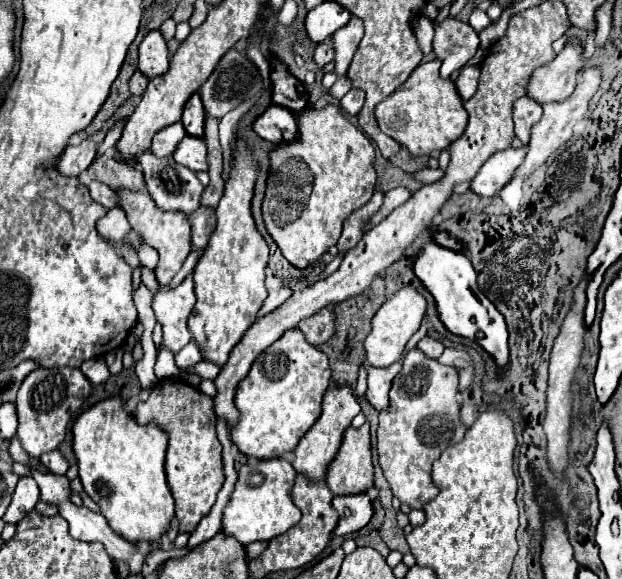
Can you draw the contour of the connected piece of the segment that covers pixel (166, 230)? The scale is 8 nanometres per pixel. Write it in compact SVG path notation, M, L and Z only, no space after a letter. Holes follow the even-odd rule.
M118 192L118 206L126 210L128 222L132 226L132 230L126 234L126 238L138 248L138 236L142 236L150 246L154 246L160 254L160 262L156 268L156 278L162 286L170 284L170 280L174 278L174 274L184 266L190 250L192 250L192 242L190 242L190 222L184 216L184 212L166 212L156 208L154 200L150 198L150 194L144 192ZM156 208L156 210L154 210Z

